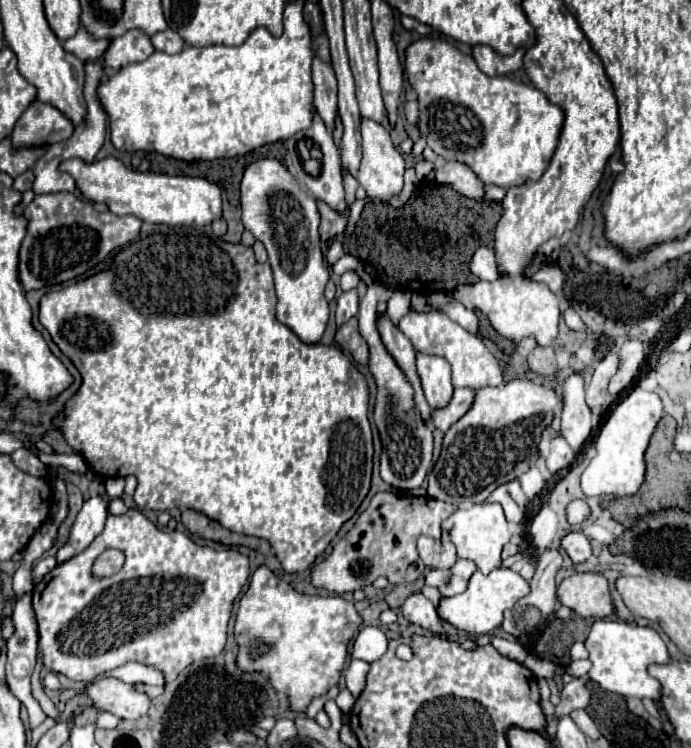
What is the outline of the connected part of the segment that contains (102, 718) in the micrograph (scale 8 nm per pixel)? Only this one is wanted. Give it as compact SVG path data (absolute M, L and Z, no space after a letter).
M103 712L99 715L95 726L97 728L108 728L114 729L116 728L121 722L121 719L117 716L110 714L108 712Z

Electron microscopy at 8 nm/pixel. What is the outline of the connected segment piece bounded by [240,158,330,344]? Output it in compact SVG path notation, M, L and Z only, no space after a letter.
M264 158L252 162L244 170L240 182L240 206L244 228L250 230L268 252L278 296L278 322L286 324L302 342L316 344L322 338L328 322L324 286L330 278L320 250L320 212L316 200L298 186L296 178L280 160Z

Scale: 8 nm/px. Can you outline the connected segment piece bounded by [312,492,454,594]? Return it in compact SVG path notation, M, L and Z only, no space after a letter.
M378 492L356 520L356 526L334 546L332 554L314 568L312 584L344 594L372 584L378 576L388 578L392 586L416 580L426 570L416 552L418 536L440 536L440 526L450 514L454 514L452 504L430 496L414 498L394 492Z

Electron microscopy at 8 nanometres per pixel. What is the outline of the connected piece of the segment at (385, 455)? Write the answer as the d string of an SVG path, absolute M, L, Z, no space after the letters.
M382 284L368 286L366 296L360 300L358 312L358 330L362 338L368 342L370 348L370 372L376 380L378 394L376 394L376 408L374 408L374 422L380 430L382 438L382 456L380 456L380 476L384 482L398 490L414 490L420 488L430 466L432 466L432 432L428 426L418 422L418 412L414 410L414 390L410 390L410 382L394 358L390 358L388 350L384 348L378 328L376 328L376 304L380 300L380 292L384 290Z

